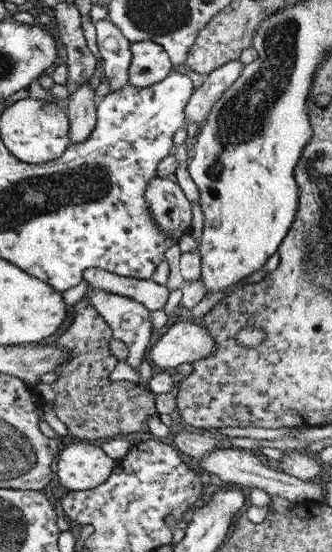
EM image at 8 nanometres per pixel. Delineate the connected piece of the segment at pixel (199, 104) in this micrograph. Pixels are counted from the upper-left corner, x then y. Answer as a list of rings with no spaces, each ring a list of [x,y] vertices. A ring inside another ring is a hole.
[[[237,58],[208,72],[205,80],[186,100],[186,105],[183,108],[185,124],[186,122],[193,122],[197,128],[201,127],[213,104],[237,80],[243,67],[244,64]]]

